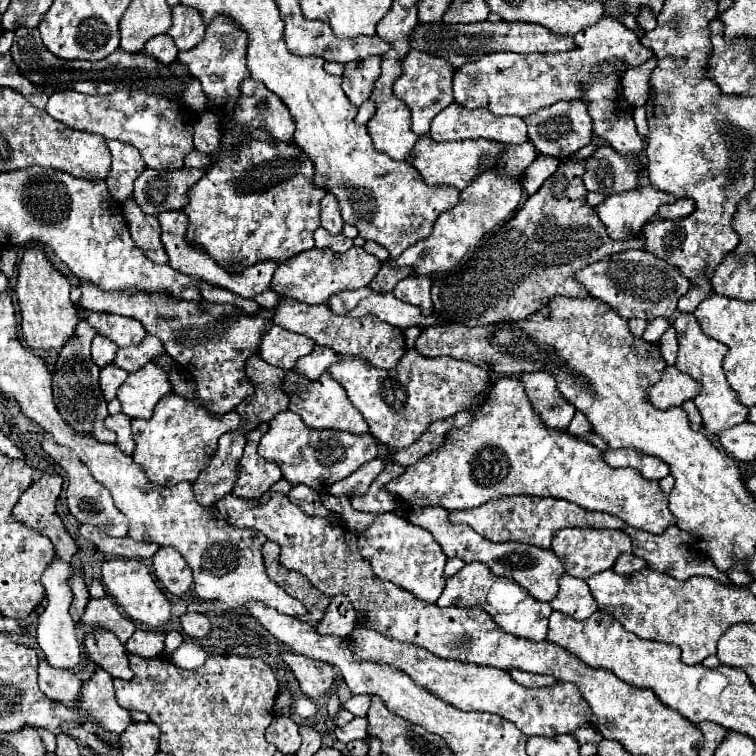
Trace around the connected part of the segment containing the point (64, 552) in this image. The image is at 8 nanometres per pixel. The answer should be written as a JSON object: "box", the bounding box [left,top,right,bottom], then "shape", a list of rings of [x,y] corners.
{"box":[13,474,77,562],"shape":[[[43,474],[37,482],[33,482],[33,484],[23,492],[23,496],[19,498],[17,506],[13,508],[13,518],[19,520],[19,522],[23,522],[23,524],[27,524],[27,526],[31,526],[31,528],[35,528],[35,530],[39,530],[41,534],[45,534],[45,536],[53,542],[57,556],[59,556],[63,562],[71,562],[73,556],[75,556],[75,552],[77,552],[77,544],[75,544],[75,540],[67,534],[61,518],[59,518],[57,512],[55,512],[55,502],[57,502],[57,498],[59,498],[59,494],[61,494],[61,484],[63,484],[61,476]]]}

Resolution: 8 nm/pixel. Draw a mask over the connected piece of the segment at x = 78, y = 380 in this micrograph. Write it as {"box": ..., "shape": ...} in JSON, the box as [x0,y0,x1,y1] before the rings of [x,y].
{"box":[53,319,115,444],"shape":[[[82,319],[76,326],[75,336],[63,346],[59,360],[53,370],[53,398],[59,414],[65,418],[65,422],[85,434],[95,438],[103,444],[115,444],[115,434],[105,428],[107,412],[107,400],[103,398],[103,392],[99,388],[99,366],[91,360],[91,344],[97,335],[96,330],[89,323]]]}

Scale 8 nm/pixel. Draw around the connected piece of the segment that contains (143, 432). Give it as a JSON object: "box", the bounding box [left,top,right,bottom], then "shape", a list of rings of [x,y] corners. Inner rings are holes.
{"box":[131,394,239,486],"shape":[[[167,394],[157,402],[149,420],[135,418],[131,422],[135,452],[133,460],[143,468],[147,478],[161,486],[175,486],[179,482],[195,482],[199,472],[205,470],[217,450],[217,440],[229,430],[239,426],[235,410],[223,416],[211,416],[203,406],[189,402],[177,394]]]}

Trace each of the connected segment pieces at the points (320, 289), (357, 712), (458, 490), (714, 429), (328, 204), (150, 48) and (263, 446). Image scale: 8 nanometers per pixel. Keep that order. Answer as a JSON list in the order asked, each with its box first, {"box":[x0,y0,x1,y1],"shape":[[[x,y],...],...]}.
[{"box":[271,248,381,304],"shape":[[[351,248],[343,254],[331,252],[331,250],[307,250],[301,252],[289,260],[285,260],[273,274],[271,288],[277,294],[283,294],[287,298],[295,298],[299,302],[309,302],[309,304],[325,304],[329,296],[341,292],[341,290],[357,290],[361,286],[369,286],[373,276],[377,274],[377,268],[381,262],[367,254],[363,248]]]},{"box":[343,694,371,716],"shape":[[[365,694],[365,696],[351,696],[343,708],[349,710],[353,716],[367,716],[367,710],[369,710],[369,704],[371,704],[371,698]]]},{"box":[387,378,675,534],"shape":[[[497,378],[489,384],[489,388],[481,394],[481,404],[475,408],[475,418],[471,424],[459,430],[451,430],[445,444],[419,460],[417,464],[409,466],[407,472],[393,482],[387,484],[387,490],[399,498],[403,498],[411,508],[415,506],[431,506],[439,504],[447,510],[465,510],[477,508],[493,498],[501,496],[553,496],[575,502],[585,510],[609,512],[611,516],[621,518],[633,528],[663,534],[669,526],[675,524],[673,514],[667,506],[667,494],[659,488],[657,480],[645,480],[633,468],[611,468],[603,458],[601,450],[591,446],[585,440],[579,440],[565,430],[549,430],[541,424],[539,414],[533,410],[523,386],[515,378]]]},{"box":[673,314,749,434],"shape":[[[679,314],[675,320],[673,320],[673,328],[677,332],[677,342],[679,342],[679,356],[677,356],[677,368],[685,374],[689,374],[693,380],[701,382],[701,388],[699,388],[699,394],[695,396],[695,404],[703,416],[703,426],[711,432],[711,434],[719,434],[721,430],[725,428],[731,428],[731,426],[737,426],[741,422],[747,420],[747,412],[749,408],[743,406],[735,394],[735,390],[729,386],[727,378],[725,378],[725,372],[721,368],[721,362],[723,362],[723,356],[727,352],[727,348],[705,336],[695,320],[693,314]]]},{"box":[321,194,345,234],"shape":[[[325,194],[323,202],[321,202],[321,226],[329,234],[337,234],[345,226],[345,220],[341,218],[339,202],[337,202],[337,198],[333,194]]]},{"box":[143,34,177,64],"shape":[[[161,34],[157,38],[151,38],[147,44],[145,44],[145,50],[143,54],[155,58],[155,60],[161,60],[163,64],[171,64],[175,58],[177,58],[177,46],[173,42],[173,38],[169,38],[167,34]]]},{"box":[259,412,379,492],"shape":[[[281,412],[269,422],[269,432],[261,438],[259,454],[281,466],[283,476],[293,484],[305,484],[317,492],[327,492],[331,484],[347,478],[365,462],[377,458],[379,446],[371,434],[351,434],[341,430],[315,430],[293,412]]]}]

